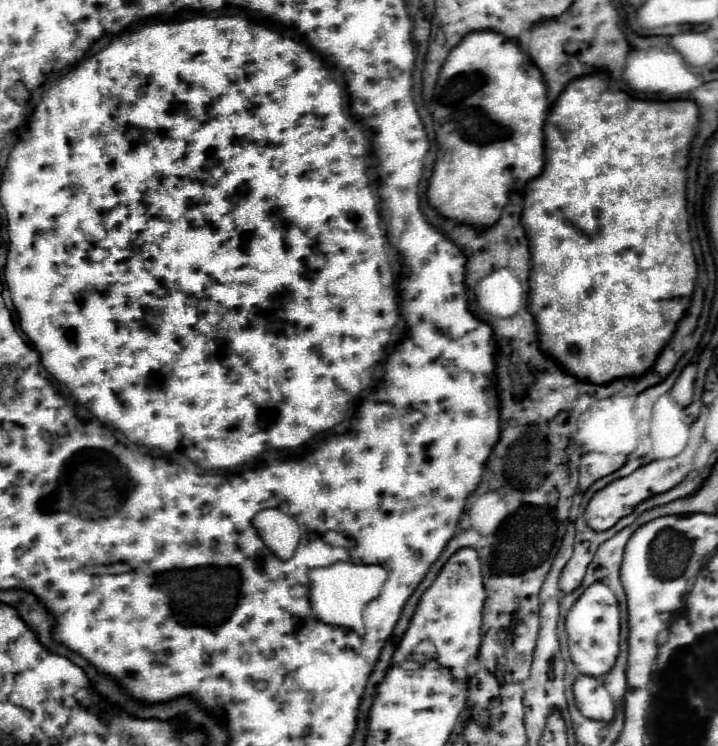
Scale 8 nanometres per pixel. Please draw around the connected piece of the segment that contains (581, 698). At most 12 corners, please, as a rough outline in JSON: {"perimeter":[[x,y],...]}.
{"perimeter":[[602,678],[574,682],[576,706],[586,718],[610,722],[616,714]]}

